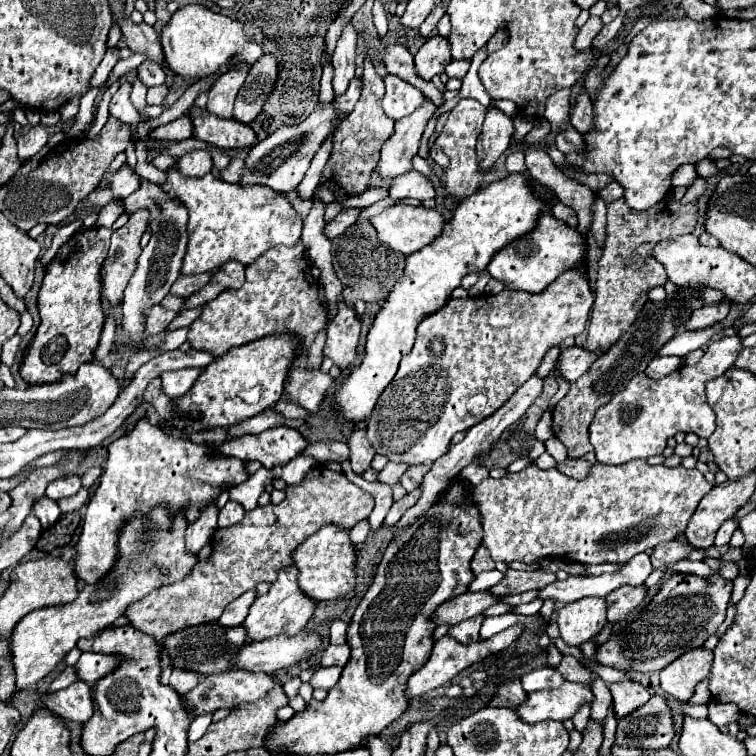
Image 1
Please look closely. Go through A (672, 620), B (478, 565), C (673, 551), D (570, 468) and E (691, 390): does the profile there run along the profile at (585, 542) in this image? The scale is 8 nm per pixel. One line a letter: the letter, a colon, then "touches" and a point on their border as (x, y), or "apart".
A: apart
B: touches (489, 552)
C: touches (667, 541)
D: touches (573, 477)
E: touches (620, 463)

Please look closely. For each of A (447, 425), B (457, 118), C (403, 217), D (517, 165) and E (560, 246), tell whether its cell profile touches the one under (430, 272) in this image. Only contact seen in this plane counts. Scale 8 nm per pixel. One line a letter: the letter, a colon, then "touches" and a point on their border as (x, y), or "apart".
A: touches (404, 355)
B: touches (469, 194)
C: touches (430, 241)
D: touches (518, 173)
E: touches (516, 237)

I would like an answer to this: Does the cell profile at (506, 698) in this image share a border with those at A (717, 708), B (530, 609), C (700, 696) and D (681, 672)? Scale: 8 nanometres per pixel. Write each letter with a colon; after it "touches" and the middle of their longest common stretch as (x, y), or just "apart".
A: apart
B: apart
C: apart
D: apart

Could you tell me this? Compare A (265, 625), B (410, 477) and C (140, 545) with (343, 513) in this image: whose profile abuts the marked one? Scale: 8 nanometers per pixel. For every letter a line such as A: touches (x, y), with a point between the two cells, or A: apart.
A: touches (248, 610)
B: apart
C: touches (159, 588)

